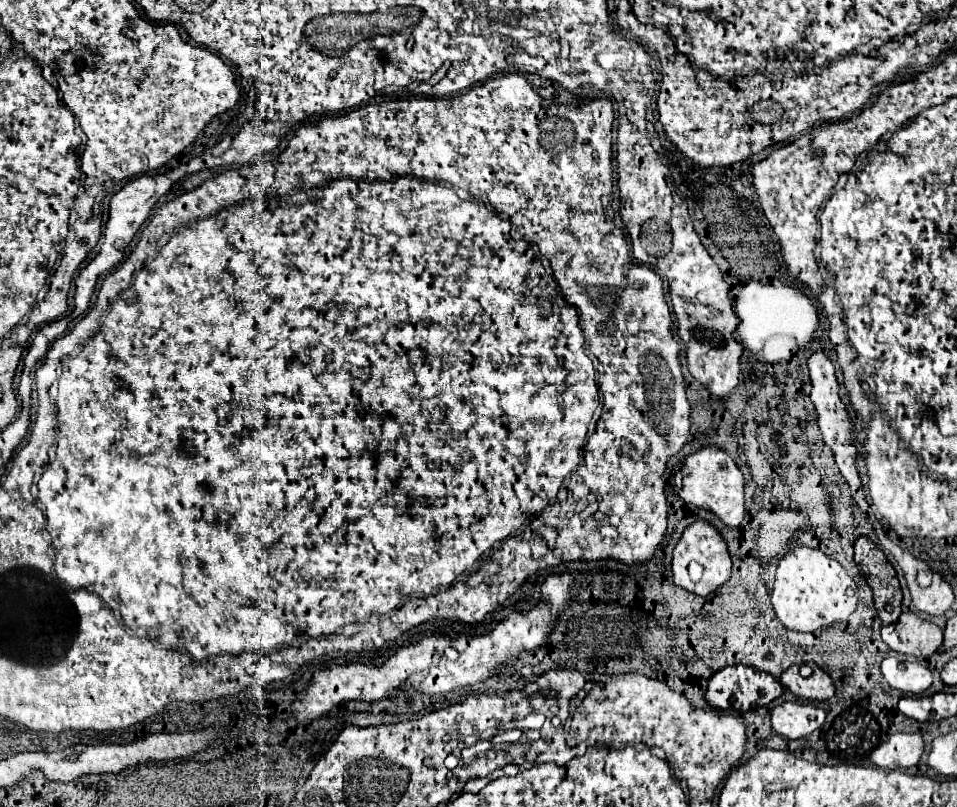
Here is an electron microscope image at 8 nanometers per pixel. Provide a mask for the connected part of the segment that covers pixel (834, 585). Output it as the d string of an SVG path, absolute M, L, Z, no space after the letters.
M796 547L780 559L772 589L772 607L784 627L792 631L816 631L848 619L856 609L858 587L862 583L856 583L838 561L812 547Z

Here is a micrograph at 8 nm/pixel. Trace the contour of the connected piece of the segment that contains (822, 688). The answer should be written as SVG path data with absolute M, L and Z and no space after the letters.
M812 665L812 675L802 677L798 667L790 667L780 675L780 683L790 689L794 695L812 699L812 701L826 701L834 695L834 683L828 673Z

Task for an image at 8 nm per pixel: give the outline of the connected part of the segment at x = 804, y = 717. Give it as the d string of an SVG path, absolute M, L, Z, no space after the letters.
M780 703L772 709L772 729L786 739L800 739L824 723L824 709L814 705Z

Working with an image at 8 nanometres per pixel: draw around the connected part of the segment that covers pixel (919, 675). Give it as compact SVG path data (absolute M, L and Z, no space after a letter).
M886 657L880 669L882 677L892 689L906 693L922 693L932 683L930 669L918 661L900 661L896 657Z

